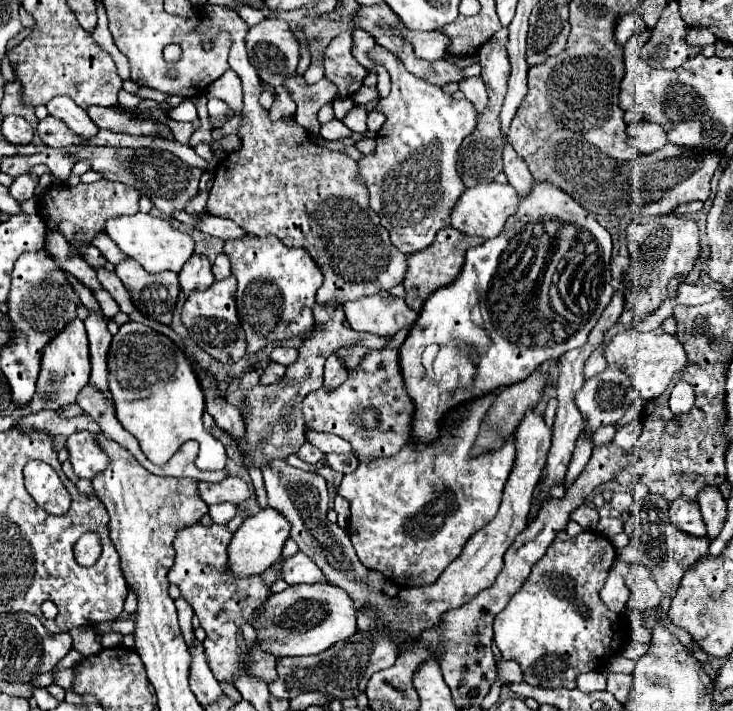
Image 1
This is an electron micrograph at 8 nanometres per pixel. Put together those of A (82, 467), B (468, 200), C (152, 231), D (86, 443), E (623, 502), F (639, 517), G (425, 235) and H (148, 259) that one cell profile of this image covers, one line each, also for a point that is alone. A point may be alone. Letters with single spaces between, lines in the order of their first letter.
A D
B
C H
E
F
G

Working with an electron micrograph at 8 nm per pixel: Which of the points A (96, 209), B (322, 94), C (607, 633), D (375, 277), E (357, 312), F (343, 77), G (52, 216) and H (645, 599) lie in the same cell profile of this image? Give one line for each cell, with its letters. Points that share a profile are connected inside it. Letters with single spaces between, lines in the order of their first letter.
A G
B
C
D
E
F
H

